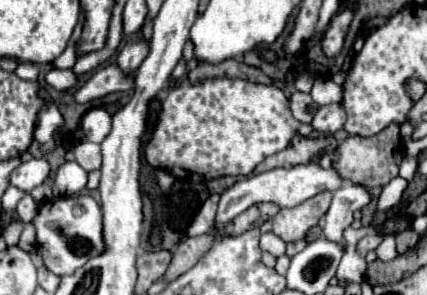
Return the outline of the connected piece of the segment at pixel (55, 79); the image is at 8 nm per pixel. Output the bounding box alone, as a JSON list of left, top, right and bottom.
[45,69,77,91]

